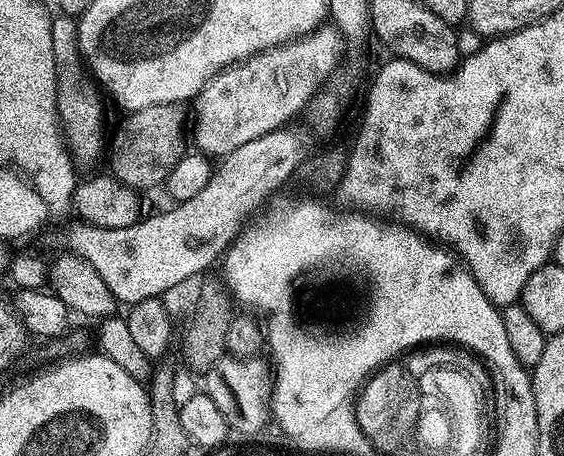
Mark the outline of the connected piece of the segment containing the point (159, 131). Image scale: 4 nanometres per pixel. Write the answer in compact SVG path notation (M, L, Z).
M178 102L169 104L153 104L153 108L141 108L130 111L127 118L109 138L109 154L111 150L112 178L127 186L130 190L144 192L154 186L162 187L167 181L169 172L173 172L173 164L181 160L185 153L183 147L183 110Z

